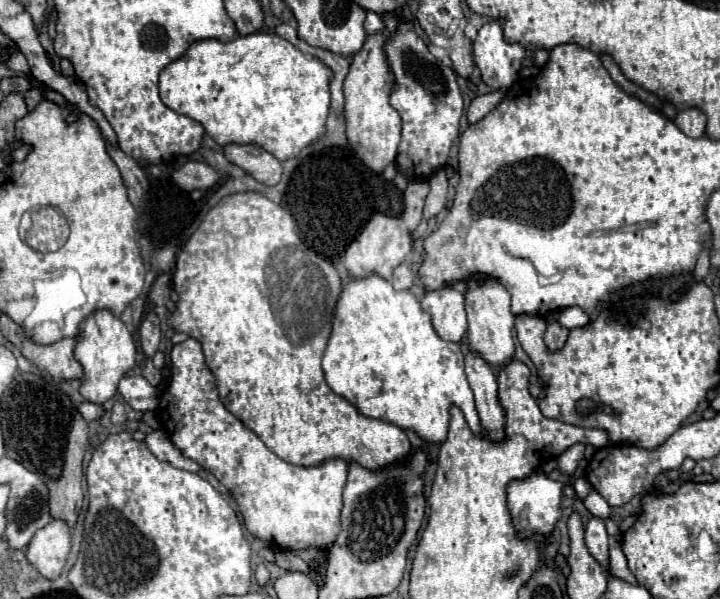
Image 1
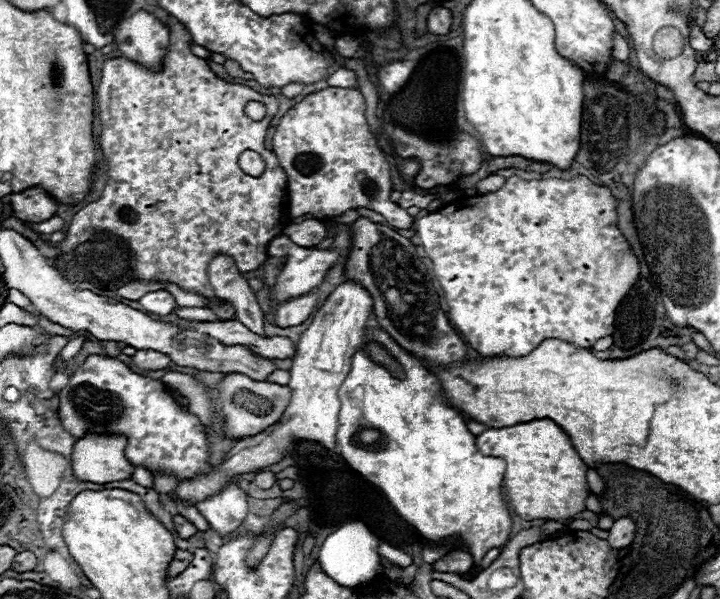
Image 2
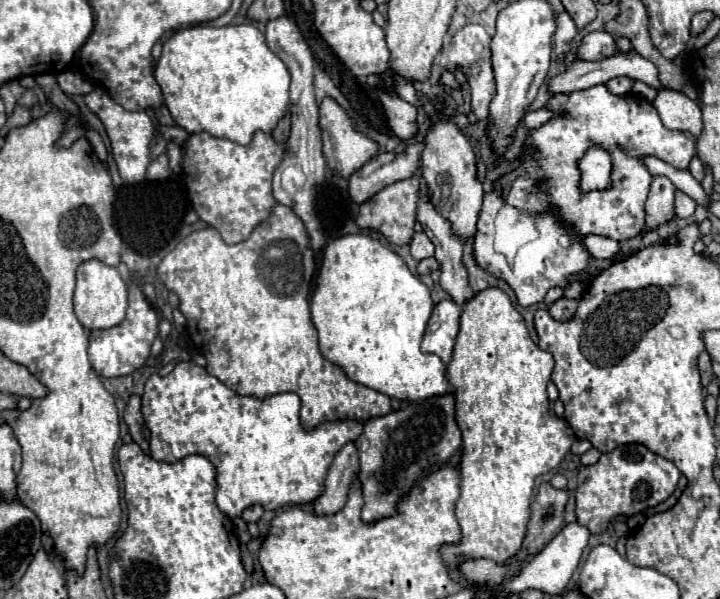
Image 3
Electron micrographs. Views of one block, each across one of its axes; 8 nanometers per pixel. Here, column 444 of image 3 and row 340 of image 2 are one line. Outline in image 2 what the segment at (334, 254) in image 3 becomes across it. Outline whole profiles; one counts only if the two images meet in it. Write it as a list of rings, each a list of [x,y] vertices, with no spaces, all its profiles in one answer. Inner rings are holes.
[[[368,328],[366,342],[380,342],[402,364],[406,378],[398,380],[390,376],[386,368],[372,364],[362,350],[354,354],[348,378],[338,390],[338,398],[342,402],[338,416],[340,426],[336,432],[340,456],[366,480],[372,480],[372,484],[388,496],[394,510],[424,538],[432,542],[456,540],[464,552],[472,554],[472,560],[478,566],[484,554],[492,548],[502,548],[512,532],[512,514],[502,494],[506,462],[502,458],[480,454],[476,448],[476,436],[468,430],[462,414],[444,406],[440,400],[438,380],[420,364],[418,358],[400,348],[384,330]]]

